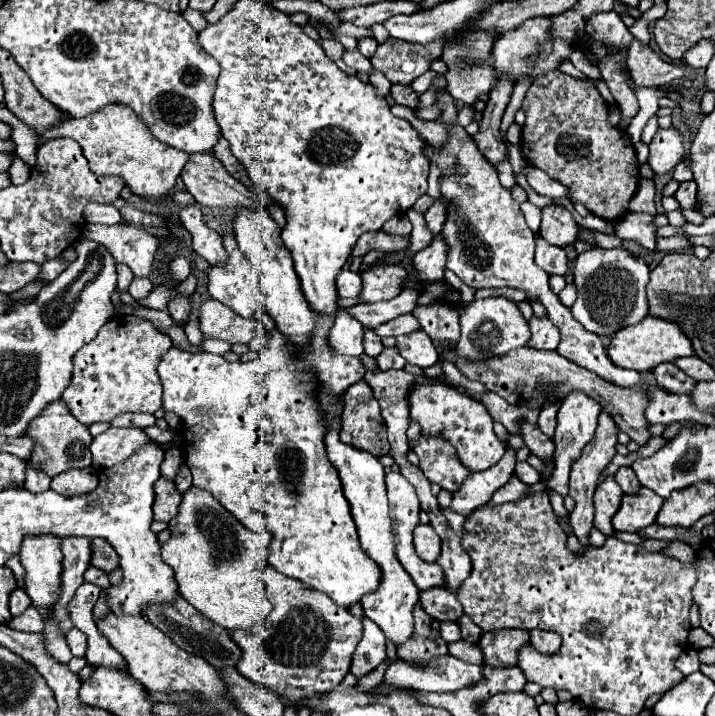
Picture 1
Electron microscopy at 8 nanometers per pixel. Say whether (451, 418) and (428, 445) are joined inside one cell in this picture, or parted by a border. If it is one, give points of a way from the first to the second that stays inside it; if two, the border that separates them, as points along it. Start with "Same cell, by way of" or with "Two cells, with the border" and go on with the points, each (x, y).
Two cells, with the border (422, 433), (442, 435), (445, 439), (448, 439), (448, 442), (451, 442), (456, 447), (460, 462), (471, 473)

